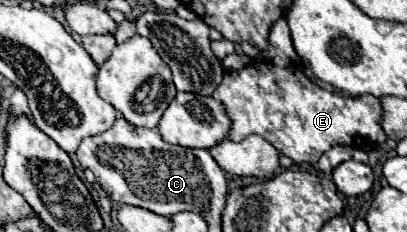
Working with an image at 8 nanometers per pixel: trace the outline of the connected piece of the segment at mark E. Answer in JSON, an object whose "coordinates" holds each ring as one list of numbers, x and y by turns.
{"coordinates":[[257,61,239,71,229,71,213,97,225,105,231,119,231,141,241,141,247,135,257,133,297,165,317,163,321,153,333,145,363,147,367,143,381,145,387,141,387,135,379,125,381,103,377,97,341,97,317,87,301,69]]}

